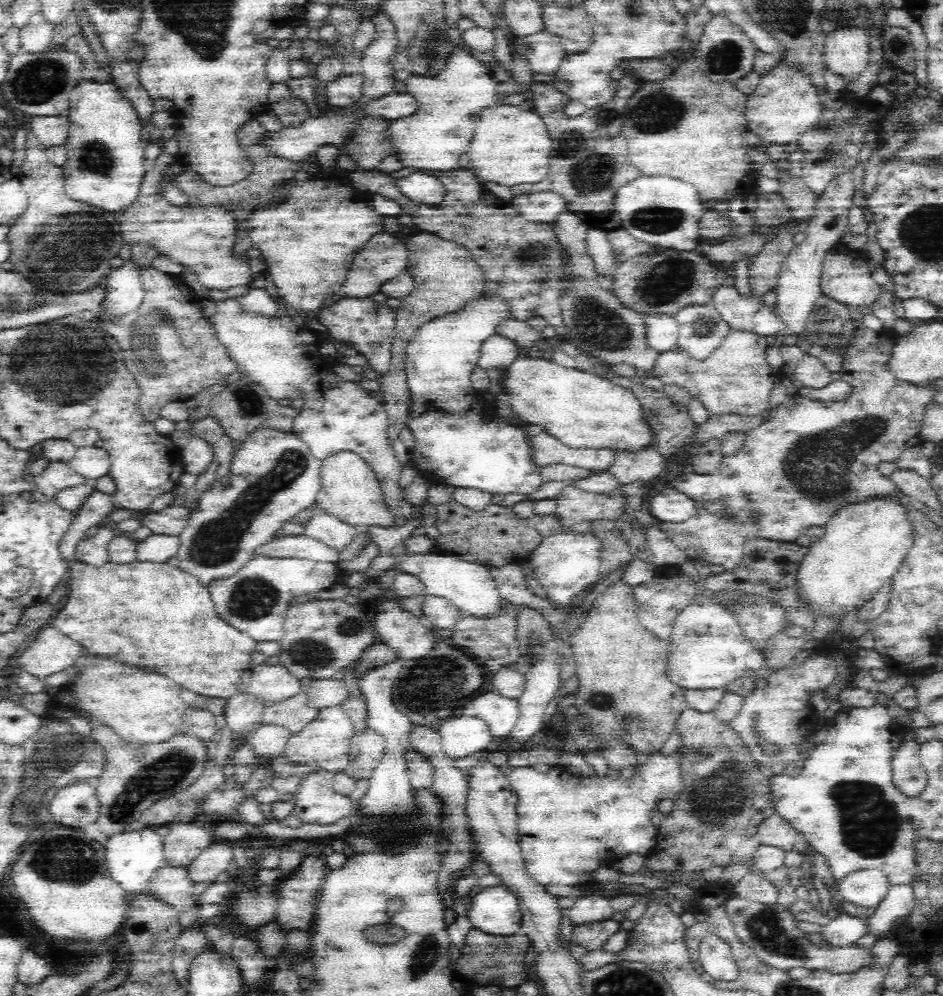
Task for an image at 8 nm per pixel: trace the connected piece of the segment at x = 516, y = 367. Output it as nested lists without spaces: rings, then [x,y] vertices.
[[[518,357],[510,368],[506,368],[504,383],[506,383],[507,396],[516,418],[523,422],[538,425],[545,432],[553,435],[559,442],[573,449],[600,449],[606,448],[614,452],[639,452],[656,446],[657,437],[653,427],[650,426],[648,415],[642,404],[629,387],[613,383],[604,375],[581,371],[580,369],[560,366],[550,359],[536,357]]]

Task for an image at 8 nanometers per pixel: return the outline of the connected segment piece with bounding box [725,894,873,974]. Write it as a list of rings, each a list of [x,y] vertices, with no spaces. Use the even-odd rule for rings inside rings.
[[[732,895],[725,903],[728,917],[733,923],[737,938],[754,951],[763,963],[778,970],[792,970],[804,967],[812,971],[828,970],[834,974],[846,974],[871,963],[870,950],[853,944],[842,948],[815,946],[810,942],[809,934],[798,928],[798,920],[788,907],[780,904],[761,904]]]

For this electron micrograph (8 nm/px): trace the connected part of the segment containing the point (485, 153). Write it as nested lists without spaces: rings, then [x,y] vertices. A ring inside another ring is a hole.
[[[494,105],[485,108],[473,120],[473,131],[465,152],[482,182],[492,180],[502,186],[518,189],[548,176],[551,142],[540,115],[518,105]]]

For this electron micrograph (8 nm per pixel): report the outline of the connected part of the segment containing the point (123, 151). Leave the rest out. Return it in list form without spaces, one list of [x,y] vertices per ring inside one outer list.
[[[82,79],[68,97],[70,121],[65,142],[66,162],[62,170],[66,175],[65,194],[70,201],[90,204],[107,213],[124,212],[136,202],[144,170],[144,142],[142,121],[125,91],[118,85]]]

